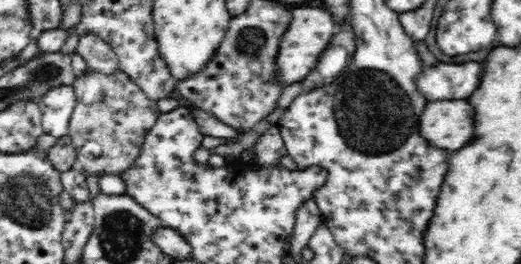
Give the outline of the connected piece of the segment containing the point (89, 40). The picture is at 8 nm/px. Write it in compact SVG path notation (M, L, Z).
M94 34L81 36L76 52L92 71L108 75L119 70L118 55L106 41Z

